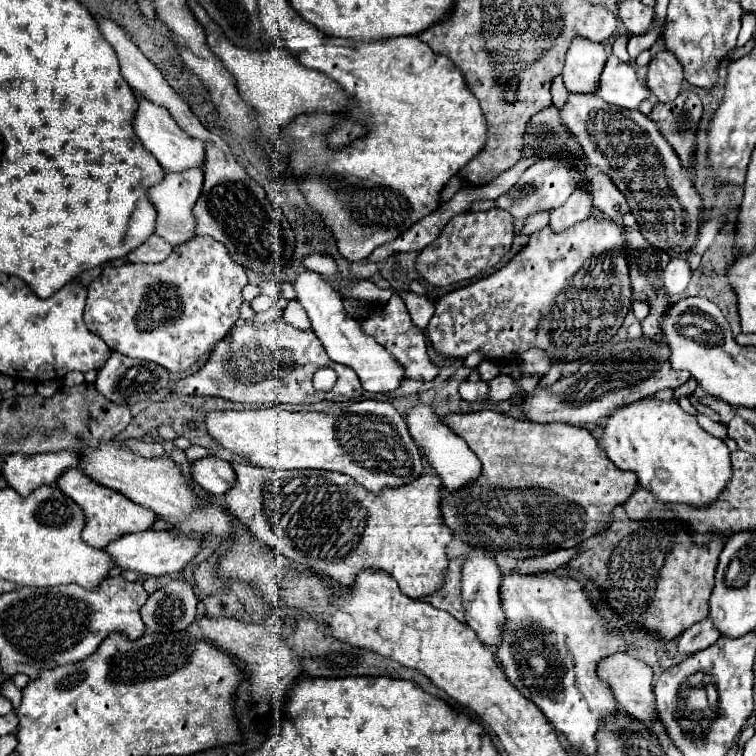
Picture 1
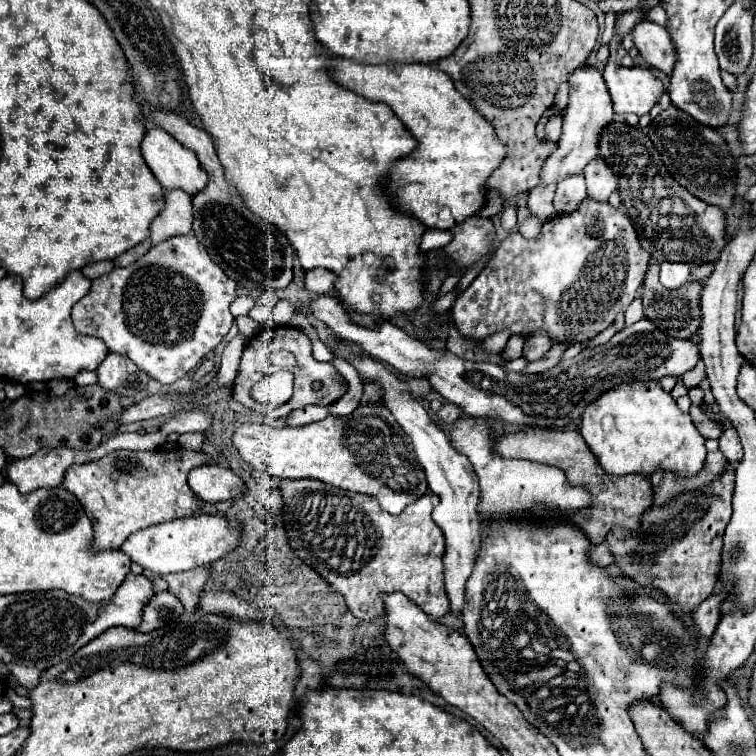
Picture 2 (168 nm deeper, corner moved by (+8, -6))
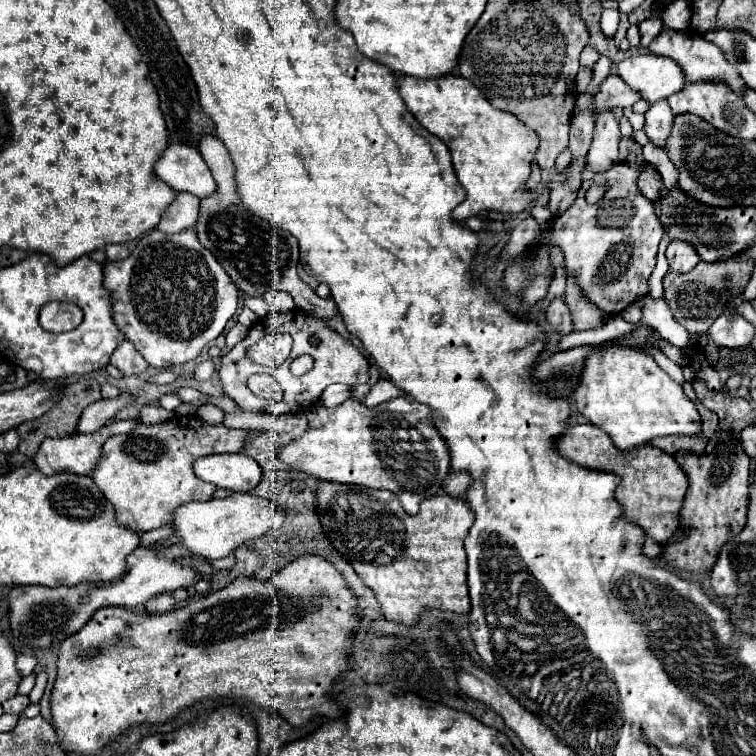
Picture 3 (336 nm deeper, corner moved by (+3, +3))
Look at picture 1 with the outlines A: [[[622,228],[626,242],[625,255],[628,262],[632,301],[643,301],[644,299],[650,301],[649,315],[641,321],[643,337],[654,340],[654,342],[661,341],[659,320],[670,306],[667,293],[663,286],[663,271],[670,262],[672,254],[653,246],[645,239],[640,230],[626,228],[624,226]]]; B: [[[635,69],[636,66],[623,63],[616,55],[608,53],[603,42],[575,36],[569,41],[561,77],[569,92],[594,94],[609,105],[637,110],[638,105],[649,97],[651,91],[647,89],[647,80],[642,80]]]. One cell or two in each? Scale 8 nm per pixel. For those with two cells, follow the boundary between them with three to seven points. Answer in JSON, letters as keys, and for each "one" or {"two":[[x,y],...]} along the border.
{"A":"one","B":{"two":[[608,53],[600,70],[595,88],[592,91],[593,93]]}}

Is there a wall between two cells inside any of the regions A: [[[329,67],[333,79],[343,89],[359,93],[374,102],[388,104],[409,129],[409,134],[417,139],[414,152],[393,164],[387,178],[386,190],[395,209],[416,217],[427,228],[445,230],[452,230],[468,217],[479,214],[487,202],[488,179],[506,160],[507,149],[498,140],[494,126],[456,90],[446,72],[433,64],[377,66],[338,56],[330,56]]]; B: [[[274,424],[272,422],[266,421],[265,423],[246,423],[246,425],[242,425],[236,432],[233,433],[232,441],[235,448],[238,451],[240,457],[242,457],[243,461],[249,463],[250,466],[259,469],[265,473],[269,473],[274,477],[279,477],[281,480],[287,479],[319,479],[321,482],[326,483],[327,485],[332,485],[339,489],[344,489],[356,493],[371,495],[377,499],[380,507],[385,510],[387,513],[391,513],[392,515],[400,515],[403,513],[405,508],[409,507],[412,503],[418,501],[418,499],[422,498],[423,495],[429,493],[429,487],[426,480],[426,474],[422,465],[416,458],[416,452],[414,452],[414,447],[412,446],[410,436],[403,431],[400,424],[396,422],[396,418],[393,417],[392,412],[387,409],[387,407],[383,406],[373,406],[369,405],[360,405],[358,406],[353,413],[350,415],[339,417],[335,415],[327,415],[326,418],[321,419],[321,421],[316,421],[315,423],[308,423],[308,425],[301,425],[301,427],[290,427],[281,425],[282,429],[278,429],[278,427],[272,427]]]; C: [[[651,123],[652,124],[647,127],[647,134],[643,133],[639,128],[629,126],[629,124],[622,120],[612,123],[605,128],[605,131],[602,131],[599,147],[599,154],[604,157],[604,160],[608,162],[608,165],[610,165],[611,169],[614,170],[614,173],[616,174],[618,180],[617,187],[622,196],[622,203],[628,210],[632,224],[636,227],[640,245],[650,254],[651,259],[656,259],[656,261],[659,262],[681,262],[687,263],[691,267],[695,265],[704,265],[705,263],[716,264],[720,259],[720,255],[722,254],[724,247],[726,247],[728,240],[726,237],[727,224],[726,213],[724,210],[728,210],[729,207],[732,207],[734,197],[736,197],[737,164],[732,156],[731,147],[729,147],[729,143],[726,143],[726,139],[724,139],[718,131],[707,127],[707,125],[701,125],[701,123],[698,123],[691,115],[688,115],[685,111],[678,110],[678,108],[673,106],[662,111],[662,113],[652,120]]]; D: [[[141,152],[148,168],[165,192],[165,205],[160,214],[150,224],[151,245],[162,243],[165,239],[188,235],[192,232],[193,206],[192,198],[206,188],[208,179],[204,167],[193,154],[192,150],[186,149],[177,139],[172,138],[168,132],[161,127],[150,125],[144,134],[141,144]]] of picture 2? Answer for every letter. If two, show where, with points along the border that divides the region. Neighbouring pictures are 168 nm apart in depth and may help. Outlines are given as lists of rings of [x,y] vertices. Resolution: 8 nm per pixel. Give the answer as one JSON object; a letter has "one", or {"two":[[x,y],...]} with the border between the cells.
{"A":"one","B":"one","C":{"two":[[647,134],[665,169],[697,198],[717,205],[723,210]]},"D":{"two":[[165,192],[172,189],[181,189],[192,196]]}}

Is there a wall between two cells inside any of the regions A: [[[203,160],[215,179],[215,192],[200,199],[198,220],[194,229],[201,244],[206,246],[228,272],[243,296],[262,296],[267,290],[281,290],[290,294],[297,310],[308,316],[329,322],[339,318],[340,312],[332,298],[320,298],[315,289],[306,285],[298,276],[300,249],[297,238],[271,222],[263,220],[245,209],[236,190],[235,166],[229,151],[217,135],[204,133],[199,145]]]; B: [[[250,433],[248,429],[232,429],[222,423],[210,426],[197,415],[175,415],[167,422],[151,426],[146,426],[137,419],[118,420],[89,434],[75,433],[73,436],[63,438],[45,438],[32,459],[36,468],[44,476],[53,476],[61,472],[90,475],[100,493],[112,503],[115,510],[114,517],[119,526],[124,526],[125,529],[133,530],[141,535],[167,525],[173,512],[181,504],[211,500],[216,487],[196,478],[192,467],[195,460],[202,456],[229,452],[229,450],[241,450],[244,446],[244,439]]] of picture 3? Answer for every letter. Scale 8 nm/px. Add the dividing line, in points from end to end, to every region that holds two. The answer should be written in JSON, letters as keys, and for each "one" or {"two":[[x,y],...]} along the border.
{"A":"one","B":{"two":[[139,422],[130,432],[112,435],[102,445],[98,460],[92,467],[91,474]]}}

